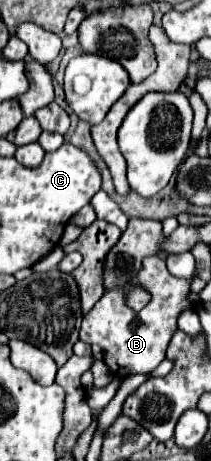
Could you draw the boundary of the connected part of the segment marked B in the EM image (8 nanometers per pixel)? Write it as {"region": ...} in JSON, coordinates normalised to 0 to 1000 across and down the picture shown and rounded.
{"region":[[[716,555],[678,564],[668,586],[621,603],[630,620],[678,620],[716,638],[716,655],[640,677],[592,655],[592,620],[545,620],[545,629],[498,629],[469,655],[393,685],[393,703],[374,716],[374,738],[412,746],[469,746],[498,768],[498,790],[526,798],[536,785],[592,803],[602,811],[697,811],[725,798],[744,798],[782,781],[791,746],[839,716],[839,685],[848,672],[905,668],[905,659],[877,651],[896,633],[896,616],[858,603],[829,603],[801,594],[782,564],[754,555]]]}

